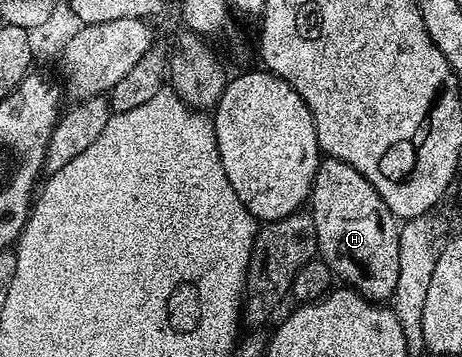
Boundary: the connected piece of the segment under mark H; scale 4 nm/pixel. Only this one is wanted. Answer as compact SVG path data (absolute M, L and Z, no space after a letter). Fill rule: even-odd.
M322 158L313 178L311 214L315 221L319 258L333 270L334 276L344 286L352 287L367 299L392 300L395 285L398 284L401 228L397 216L391 213L391 209L387 209L383 197L375 193L375 185L371 185L371 181L367 181L359 169L351 169L351 165L338 159Z

